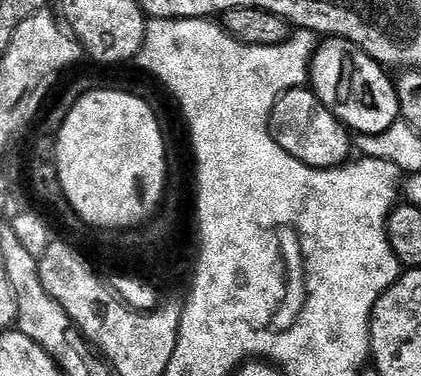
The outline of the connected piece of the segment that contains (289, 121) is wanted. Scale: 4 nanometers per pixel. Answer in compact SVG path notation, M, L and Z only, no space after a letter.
M293 87L277 98L270 130L277 145L307 167L339 167L349 162L348 154L354 151L354 139L348 128L325 109L315 91L304 87Z

